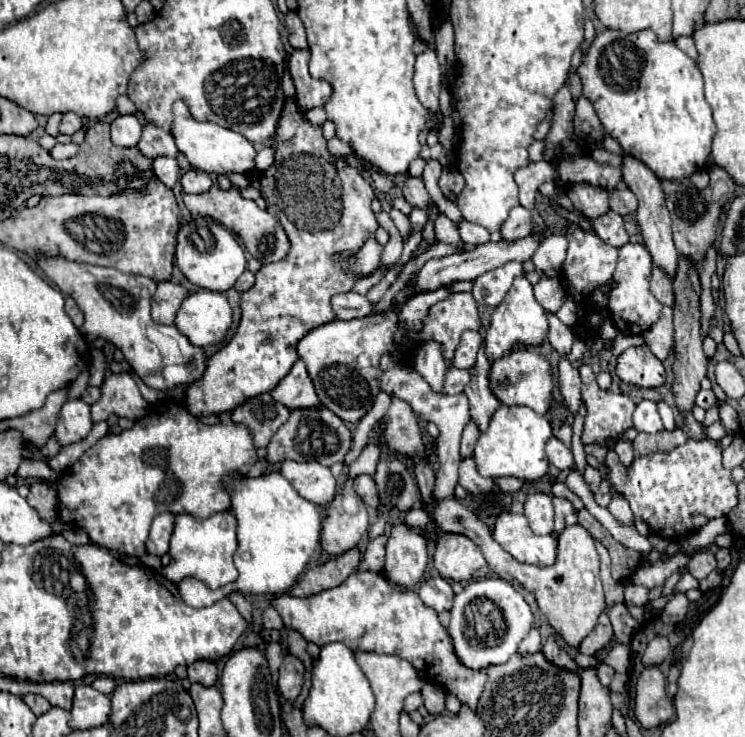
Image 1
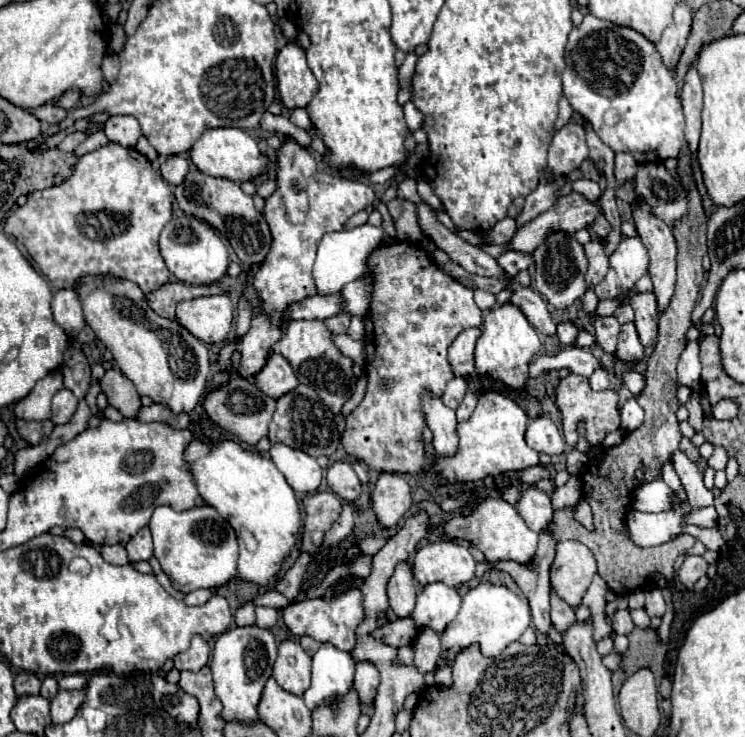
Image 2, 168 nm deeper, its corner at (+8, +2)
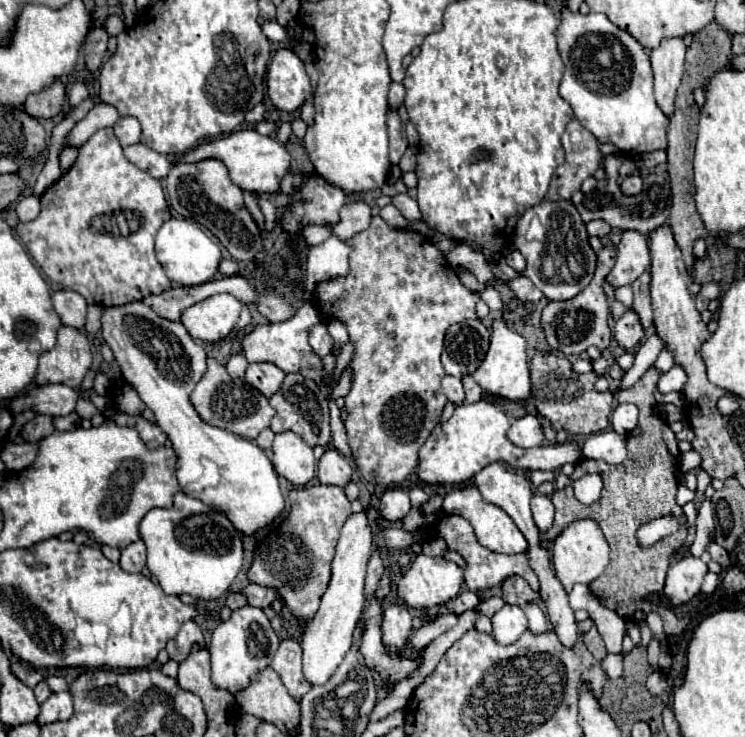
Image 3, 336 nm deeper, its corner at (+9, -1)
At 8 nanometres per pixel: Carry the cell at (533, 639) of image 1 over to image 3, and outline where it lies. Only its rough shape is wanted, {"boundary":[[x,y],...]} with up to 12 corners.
{"boundary":[[536,603],[524,605],[534,635],[548,631],[546,617]]}

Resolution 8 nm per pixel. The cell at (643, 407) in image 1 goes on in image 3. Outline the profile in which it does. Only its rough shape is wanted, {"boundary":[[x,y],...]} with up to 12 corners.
{"boundary":[[622,403],[612,413],[612,429],[628,435],[638,425],[638,407]]}

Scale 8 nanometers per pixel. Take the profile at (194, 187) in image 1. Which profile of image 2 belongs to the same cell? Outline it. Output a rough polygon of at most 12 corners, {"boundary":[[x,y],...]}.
{"boundary":[[169,156],[159,172],[169,184],[177,186],[189,172],[187,160]]}

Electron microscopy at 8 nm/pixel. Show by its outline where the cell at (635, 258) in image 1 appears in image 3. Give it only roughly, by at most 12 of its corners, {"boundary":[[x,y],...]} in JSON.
{"boundary":[[624,231],[616,265],[606,277],[614,289],[632,285],[650,267],[648,241]]}

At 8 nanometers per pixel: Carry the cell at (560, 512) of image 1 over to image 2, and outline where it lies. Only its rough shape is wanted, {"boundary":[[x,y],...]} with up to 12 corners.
{"boundary":[[541,532],[531,568],[509,562],[477,564],[477,576],[487,568],[509,572],[529,600],[533,626],[547,634],[549,566],[555,540]]}

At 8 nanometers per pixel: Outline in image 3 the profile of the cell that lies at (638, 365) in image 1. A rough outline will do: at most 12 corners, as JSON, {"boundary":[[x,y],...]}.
{"boundary":[[626,311],[614,325],[614,339],[622,349],[634,349],[644,329]]}

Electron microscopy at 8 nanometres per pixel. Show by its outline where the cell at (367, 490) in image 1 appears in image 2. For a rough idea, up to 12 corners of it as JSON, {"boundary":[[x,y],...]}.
{"boundary":[[333,462],[325,480],[329,490],[355,502],[361,492],[351,462]]}

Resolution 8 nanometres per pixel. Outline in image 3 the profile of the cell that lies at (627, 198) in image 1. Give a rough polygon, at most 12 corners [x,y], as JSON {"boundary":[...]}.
{"boundary":[[628,175],[620,185],[624,195],[642,191],[642,177]]}

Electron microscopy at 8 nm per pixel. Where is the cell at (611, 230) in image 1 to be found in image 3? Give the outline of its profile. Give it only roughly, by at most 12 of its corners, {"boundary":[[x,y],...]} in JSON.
{"boundary":[[590,221],[588,235],[606,237],[612,227],[606,221]]}

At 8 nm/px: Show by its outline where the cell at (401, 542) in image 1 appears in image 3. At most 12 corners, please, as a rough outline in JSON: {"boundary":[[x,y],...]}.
{"boundary":[[402,601],[384,609],[382,631],[390,651],[406,647],[412,613]]}

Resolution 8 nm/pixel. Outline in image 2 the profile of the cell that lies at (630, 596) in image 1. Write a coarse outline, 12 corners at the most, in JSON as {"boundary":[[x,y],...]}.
{"boundary":[[627,610],[613,616],[615,634],[629,634],[635,628]]}

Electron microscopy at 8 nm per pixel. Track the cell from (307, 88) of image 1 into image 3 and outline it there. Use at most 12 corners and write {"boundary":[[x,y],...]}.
{"boundary":[[292,49],[272,57],[266,85],[274,107],[288,113],[312,91]]}

